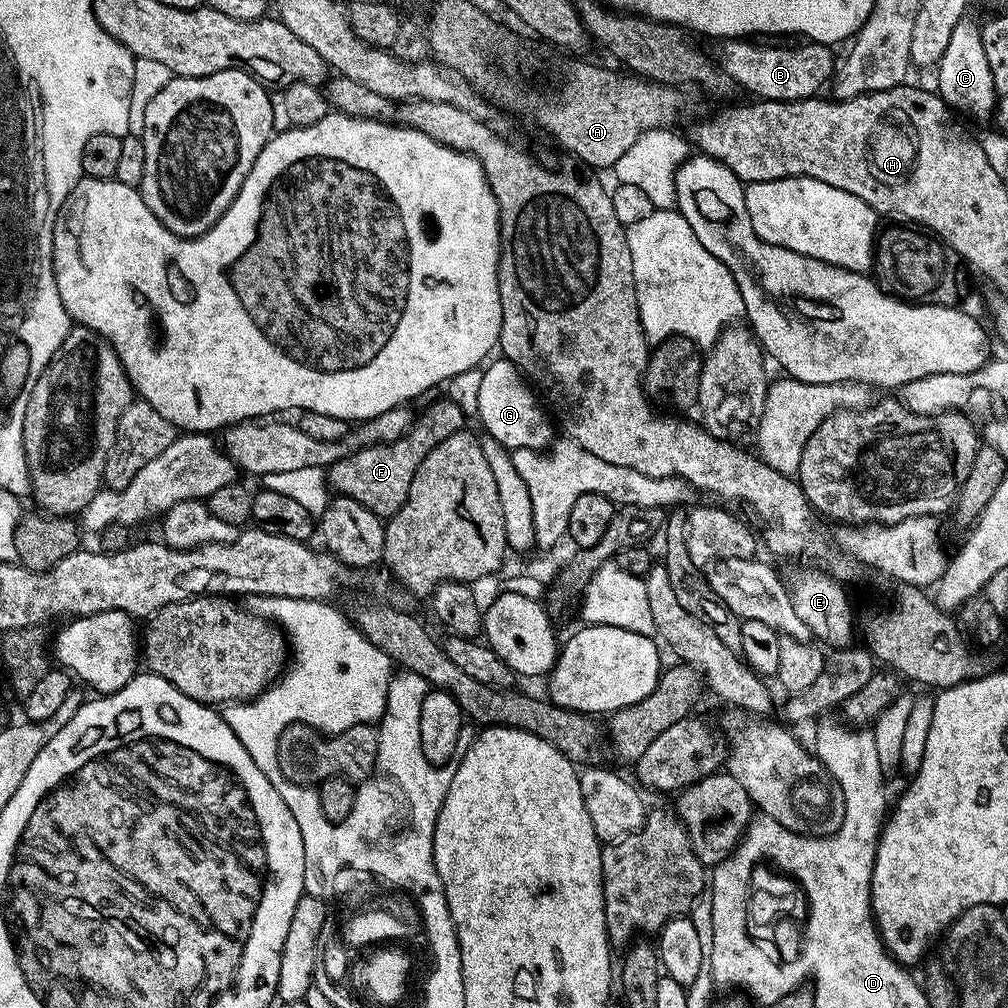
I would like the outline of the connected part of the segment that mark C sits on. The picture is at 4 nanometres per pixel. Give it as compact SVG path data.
M971 11L964 12L950 34L949 45L936 67L939 76L937 95L949 109L957 113L960 111L976 120L990 120L995 113L996 87L986 59L985 47L982 46L981 25L973 14Z

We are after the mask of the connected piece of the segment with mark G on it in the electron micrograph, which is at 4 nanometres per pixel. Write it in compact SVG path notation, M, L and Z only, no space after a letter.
M496 359L483 369L485 372L481 374L480 385L476 388L476 412L480 415L481 426L488 431L485 433L498 441L503 448L547 449L554 440L554 424L549 413L542 407L537 393L530 387L524 373L511 360Z

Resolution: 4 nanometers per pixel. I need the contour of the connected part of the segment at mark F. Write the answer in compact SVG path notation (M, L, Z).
M436 400L421 416L419 413L413 419L410 430L394 443L371 444L328 465L326 483L333 493L354 498L354 502L362 502L362 506L378 517L390 518L406 502L406 494L410 494L410 482L414 482L414 474L418 474L422 458L426 458L426 454L430 454L438 442L446 442L450 434L458 434L465 428L462 405L452 400Z

